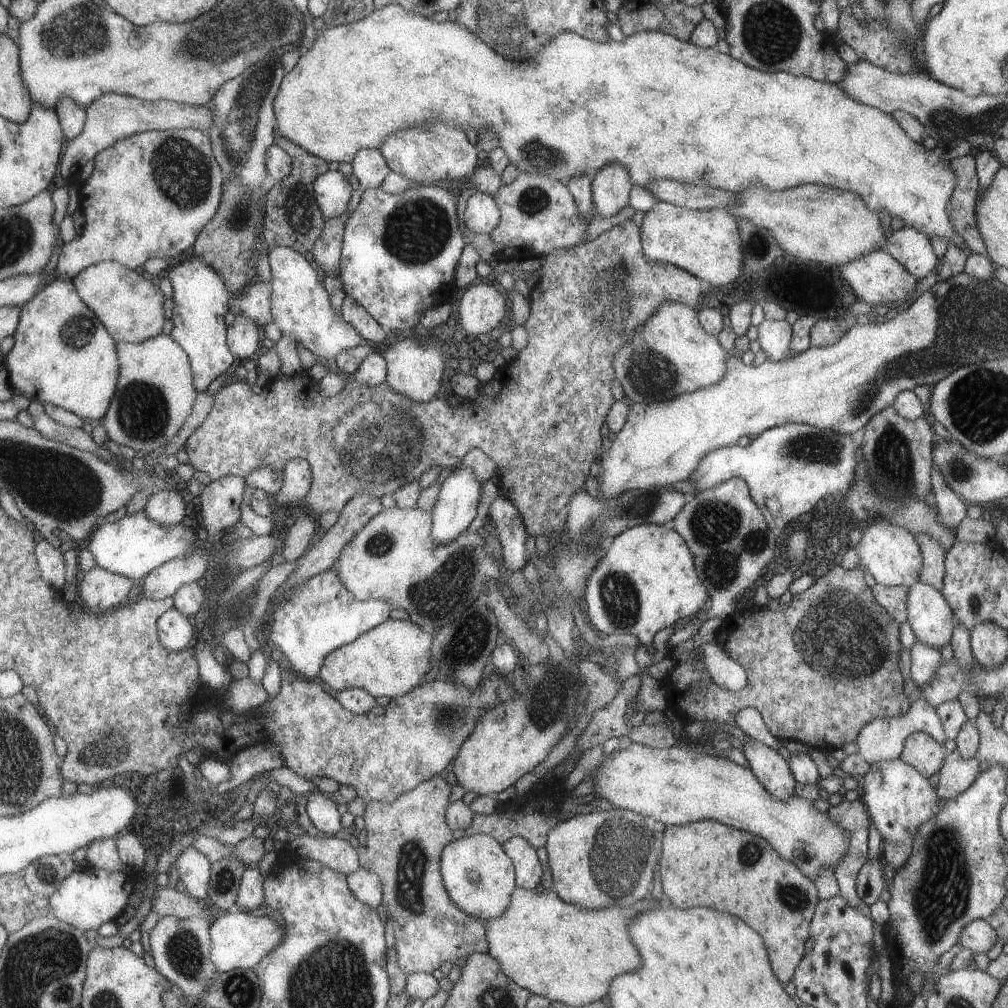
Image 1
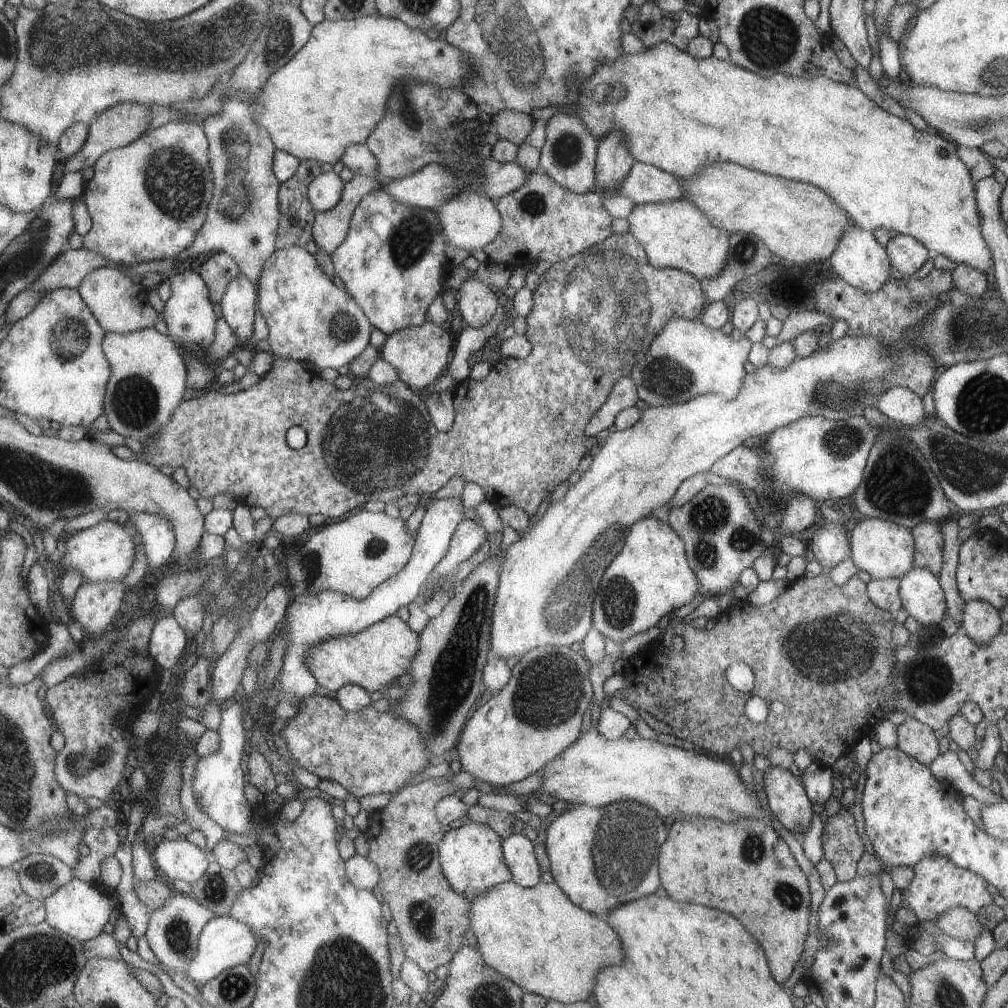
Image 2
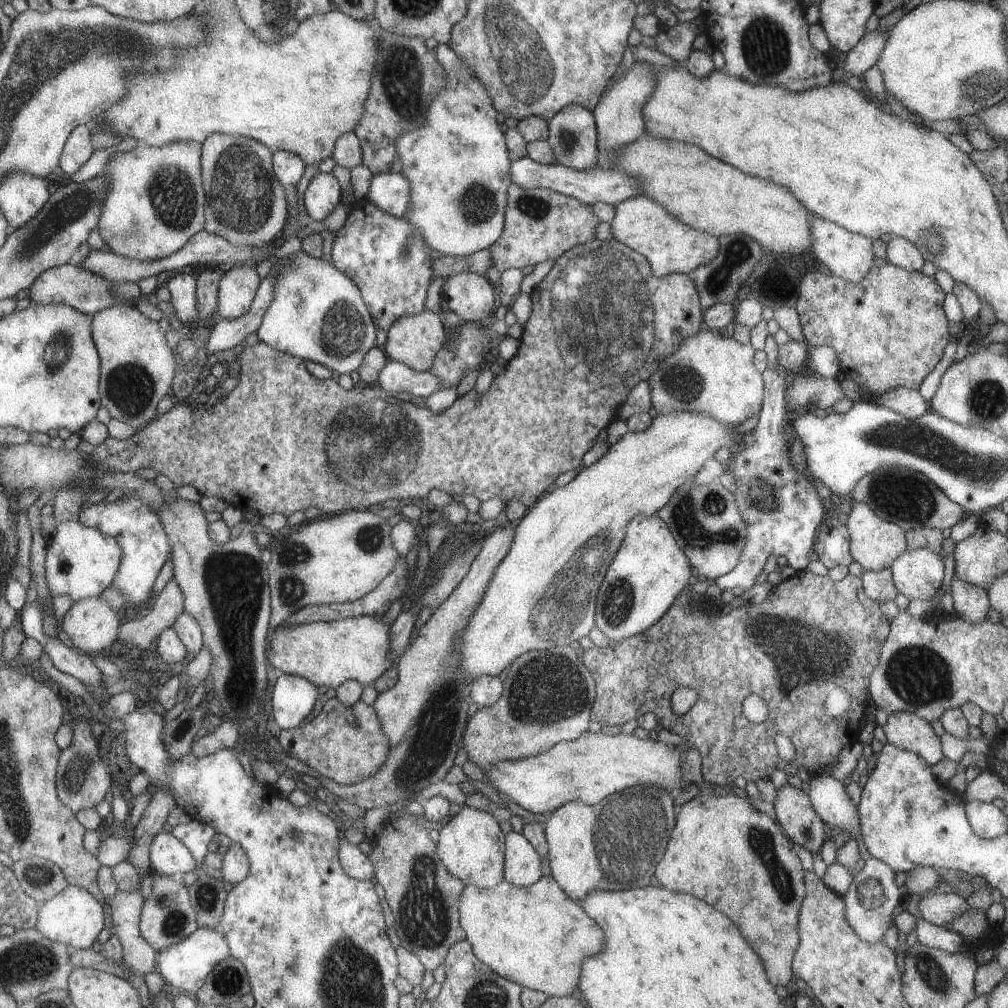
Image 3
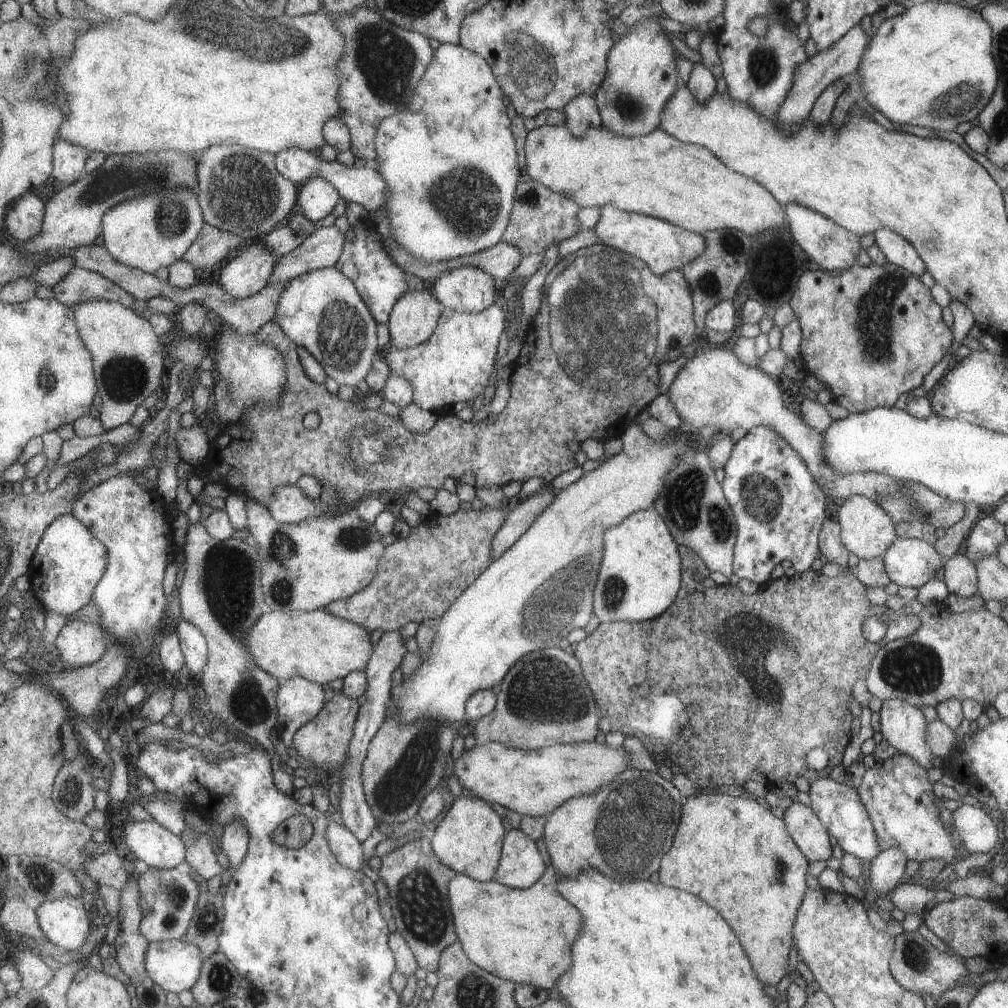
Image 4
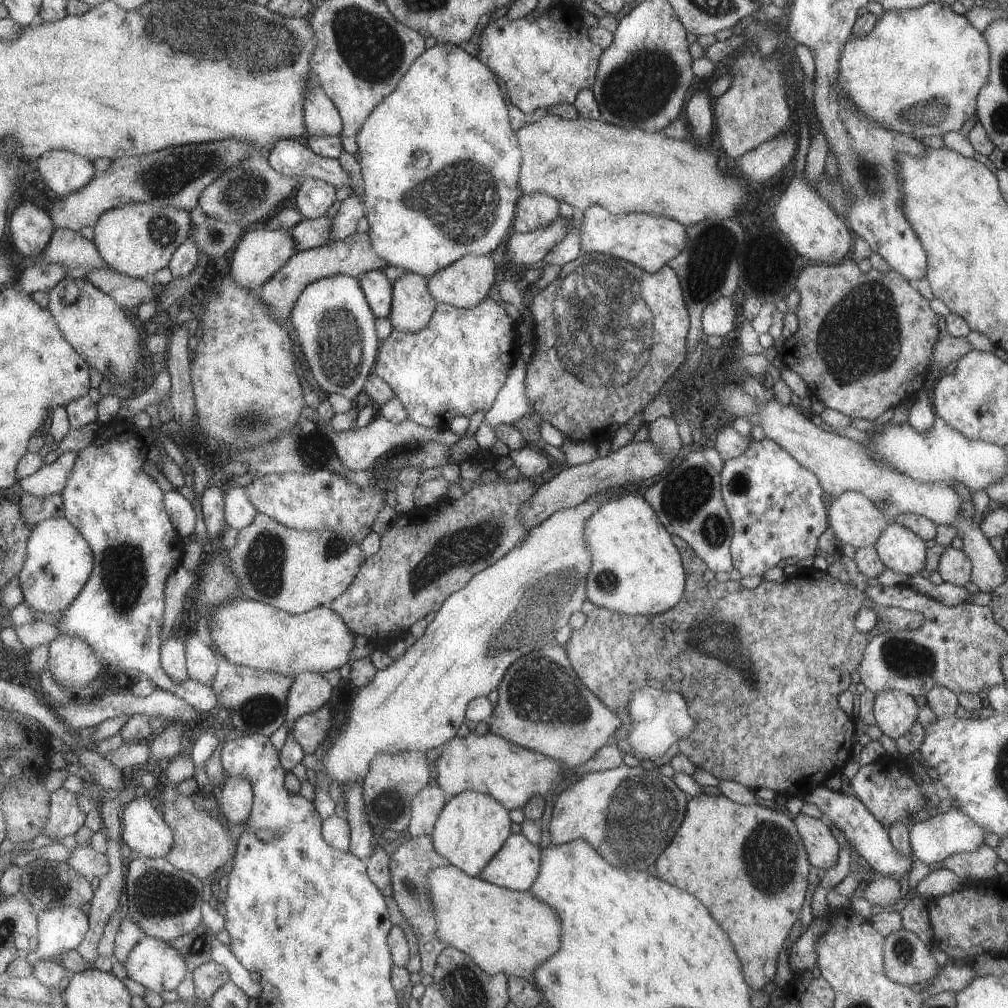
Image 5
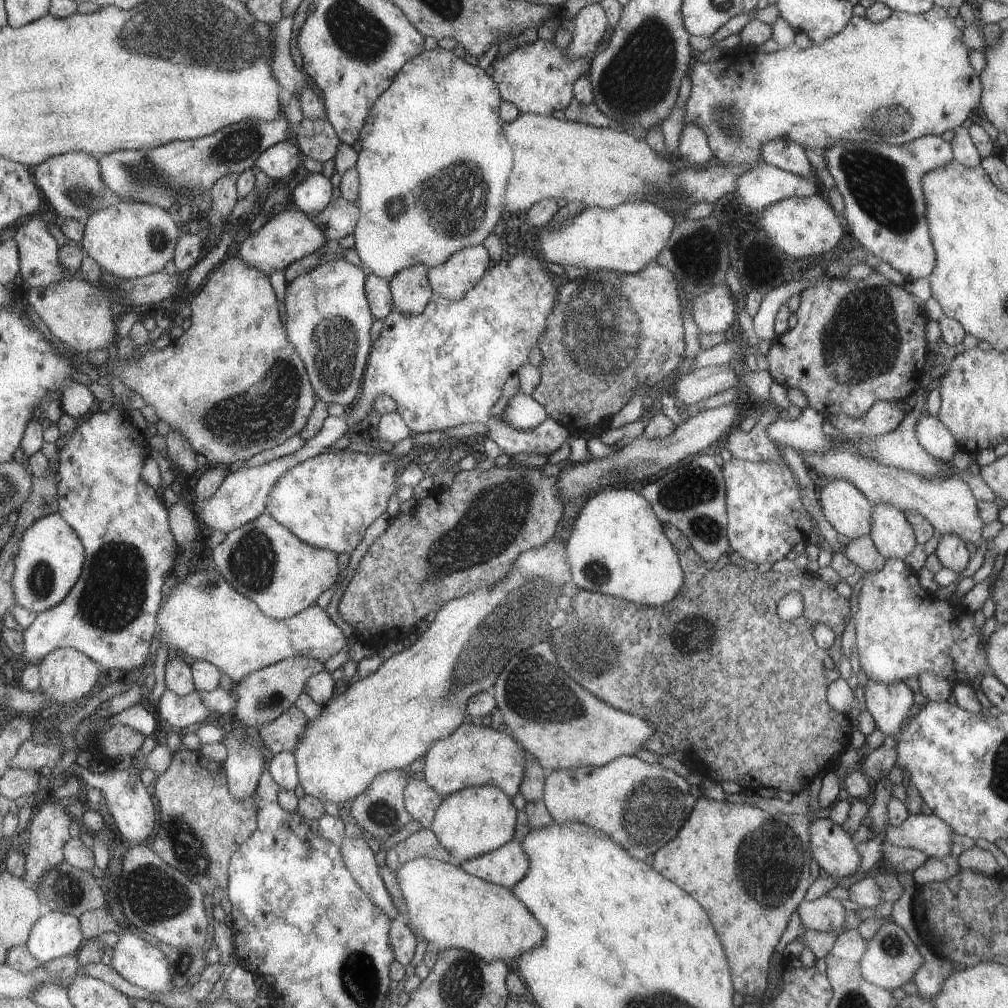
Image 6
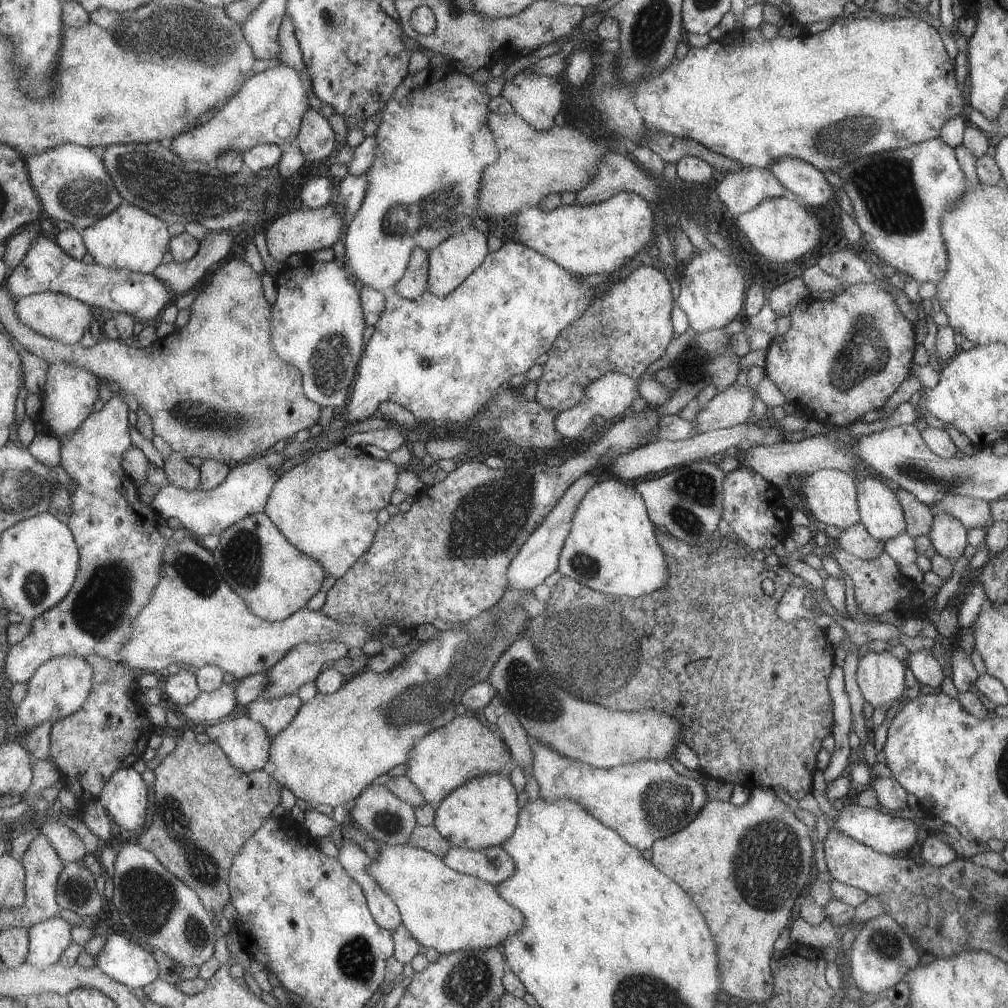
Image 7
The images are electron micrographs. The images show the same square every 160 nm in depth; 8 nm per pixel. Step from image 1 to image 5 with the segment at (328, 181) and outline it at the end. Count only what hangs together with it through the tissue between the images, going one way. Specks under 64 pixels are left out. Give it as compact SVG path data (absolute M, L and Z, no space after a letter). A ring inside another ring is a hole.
M319 179L303 180L295 192L295 206L305 219L323 216L335 200L336 188Z

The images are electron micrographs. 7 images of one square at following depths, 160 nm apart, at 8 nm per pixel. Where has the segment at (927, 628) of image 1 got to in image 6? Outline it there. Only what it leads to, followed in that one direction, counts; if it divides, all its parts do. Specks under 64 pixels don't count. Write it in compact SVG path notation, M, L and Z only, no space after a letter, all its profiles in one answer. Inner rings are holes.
M872 504L869 536L877 552L885 559L903 560L916 543L912 525L908 523L904 511L893 505Z

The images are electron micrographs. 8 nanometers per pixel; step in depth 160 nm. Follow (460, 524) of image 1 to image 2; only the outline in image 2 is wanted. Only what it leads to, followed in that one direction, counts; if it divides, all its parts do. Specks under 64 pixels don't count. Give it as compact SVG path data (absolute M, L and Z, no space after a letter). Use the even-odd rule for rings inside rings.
M460 496L432 499L425 509L419 526L416 528L412 556L408 560L408 564L397 575L384 580L364 599L354 599L331 589L291 599L286 608L281 627L284 628L285 648L282 665L276 678L281 684L283 698L278 701L272 710L275 717L287 720L295 716L304 698L313 694L315 688L319 688L316 677L312 675L312 672L309 672L308 666L303 660L308 647L337 635L357 634L369 625L393 615L397 608L405 606L417 598L429 571L447 552L454 528L463 520L463 509Z

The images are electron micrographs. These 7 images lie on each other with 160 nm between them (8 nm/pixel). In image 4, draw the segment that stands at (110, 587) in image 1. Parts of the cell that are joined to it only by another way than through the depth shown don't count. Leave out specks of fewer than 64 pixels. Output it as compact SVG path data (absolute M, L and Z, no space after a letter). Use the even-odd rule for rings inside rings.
M70 620L59 633L55 647L64 667L79 668L95 664L108 651L110 635L100 622Z

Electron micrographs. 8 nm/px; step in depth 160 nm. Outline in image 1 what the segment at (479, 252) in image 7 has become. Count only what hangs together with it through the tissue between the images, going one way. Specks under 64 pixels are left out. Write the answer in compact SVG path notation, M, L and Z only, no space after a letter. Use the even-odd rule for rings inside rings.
M491 284L466 288L457 306L458 320L470 337L489 332L505 316L505 300Z

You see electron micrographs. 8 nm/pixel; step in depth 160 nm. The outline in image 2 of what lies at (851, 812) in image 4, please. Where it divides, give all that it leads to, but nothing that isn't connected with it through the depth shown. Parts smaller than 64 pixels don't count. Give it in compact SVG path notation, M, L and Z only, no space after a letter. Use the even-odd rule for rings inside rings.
M813 762L802 772L800 783L811 802L824 804L831 796L831 778L833 771L830 767Z

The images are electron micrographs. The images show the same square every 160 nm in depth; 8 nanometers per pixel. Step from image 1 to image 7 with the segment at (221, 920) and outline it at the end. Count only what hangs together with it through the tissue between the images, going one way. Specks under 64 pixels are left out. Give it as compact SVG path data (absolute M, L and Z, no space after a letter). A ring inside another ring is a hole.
M113 934L107 938L97 956L98 966L111 978L131 988L143 988L160 978L157 952L149 952L127 936Z

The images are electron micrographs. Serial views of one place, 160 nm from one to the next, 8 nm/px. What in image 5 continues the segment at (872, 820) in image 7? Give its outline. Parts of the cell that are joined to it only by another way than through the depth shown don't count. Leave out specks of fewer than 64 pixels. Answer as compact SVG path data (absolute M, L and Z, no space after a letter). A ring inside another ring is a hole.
M955 807L932 810L929 819L912 823L908 830L908 839L912 856L928 866L937 867L939 862L955 853L970 853L983 844L983 829L964 812Z

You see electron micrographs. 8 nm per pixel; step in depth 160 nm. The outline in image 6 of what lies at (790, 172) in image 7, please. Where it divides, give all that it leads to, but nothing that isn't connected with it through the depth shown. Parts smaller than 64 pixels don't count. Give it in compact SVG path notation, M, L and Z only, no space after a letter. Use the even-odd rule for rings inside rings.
M777 137L776 139L764 142L760 148L760 158L763 162L801 175L802 177L814 176L814 170L807 157L804 148L792 141L789 137Z

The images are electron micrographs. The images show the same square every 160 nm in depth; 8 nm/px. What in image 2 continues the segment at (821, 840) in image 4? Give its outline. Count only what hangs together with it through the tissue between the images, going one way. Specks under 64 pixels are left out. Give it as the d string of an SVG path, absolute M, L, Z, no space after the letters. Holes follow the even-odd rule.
M771 765L764 771L763 790L773 818L793 834L805 834L811 823L811 802L789 769Z

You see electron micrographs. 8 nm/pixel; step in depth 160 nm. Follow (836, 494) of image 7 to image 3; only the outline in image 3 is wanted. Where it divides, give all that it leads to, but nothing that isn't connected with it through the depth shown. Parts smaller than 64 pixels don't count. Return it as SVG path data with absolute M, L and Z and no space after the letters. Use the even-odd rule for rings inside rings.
M851 502L847 506L845 526L848 530L850 555L864 571L883 571L907 550L905 530L896 524L881 520L865 503Z

